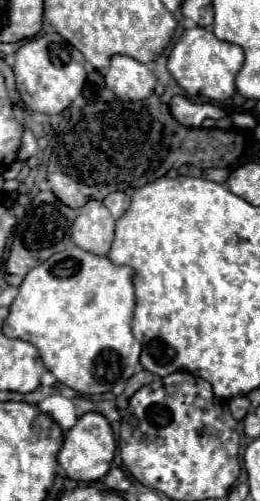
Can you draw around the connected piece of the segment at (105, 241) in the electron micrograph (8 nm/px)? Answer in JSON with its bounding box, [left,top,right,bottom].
[71,201,115,255]

